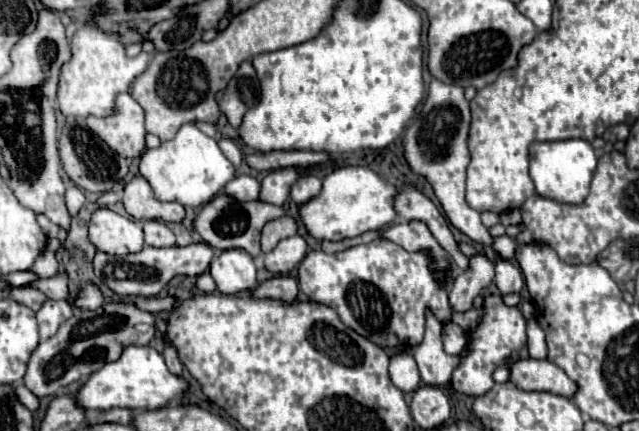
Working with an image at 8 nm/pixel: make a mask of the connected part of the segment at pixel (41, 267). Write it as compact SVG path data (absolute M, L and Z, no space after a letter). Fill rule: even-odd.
M43 251L31 267L31 271L37 273L39 277L53 277L57 273L57 269L59 269L59 263L57 263L57 257L53 251Z

